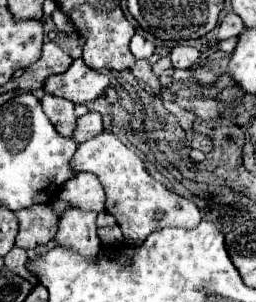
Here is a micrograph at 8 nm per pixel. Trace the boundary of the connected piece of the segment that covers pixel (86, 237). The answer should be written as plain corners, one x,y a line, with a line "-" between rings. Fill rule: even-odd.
68,209
60,219
54,241
60,247
74,249
74,253
88,257
90,261
98,261
102,243
96,235
96,215
82,209

